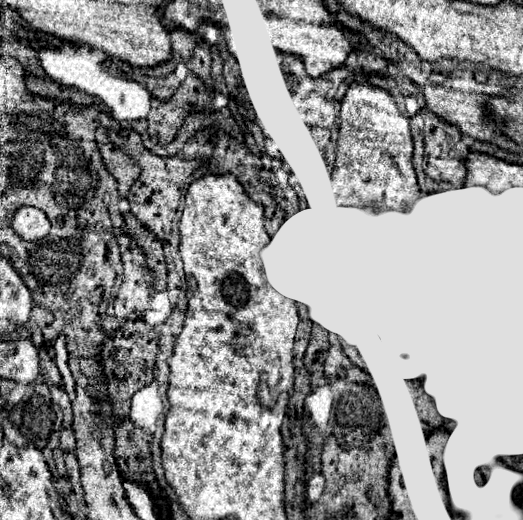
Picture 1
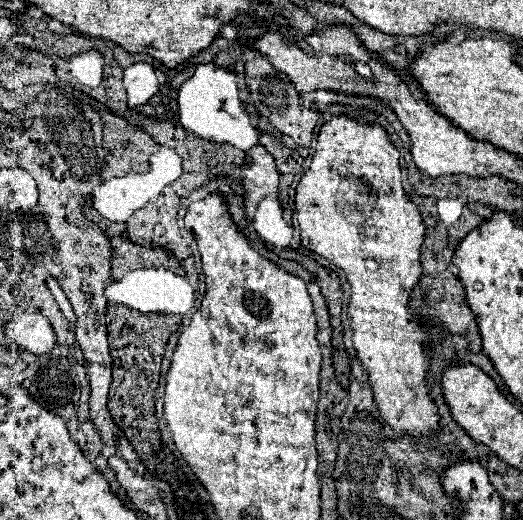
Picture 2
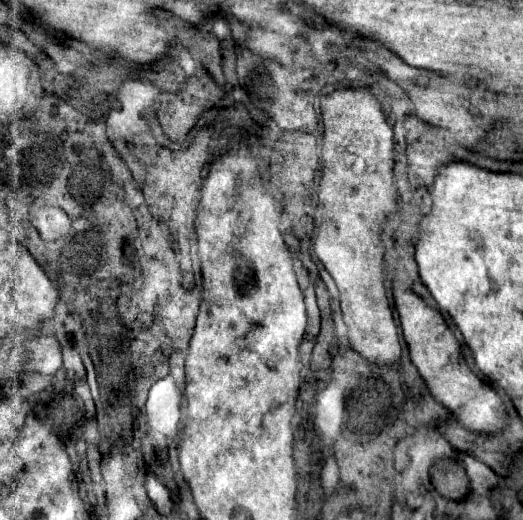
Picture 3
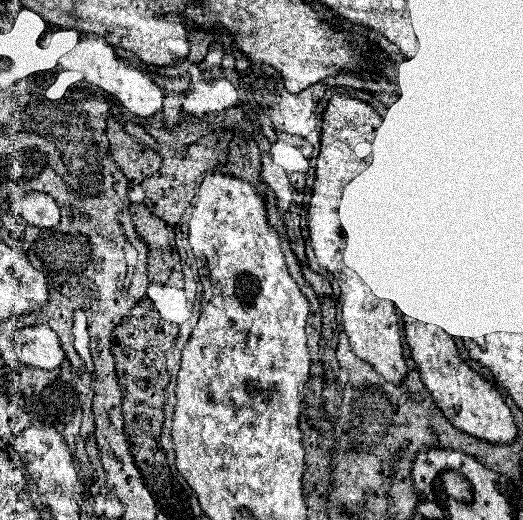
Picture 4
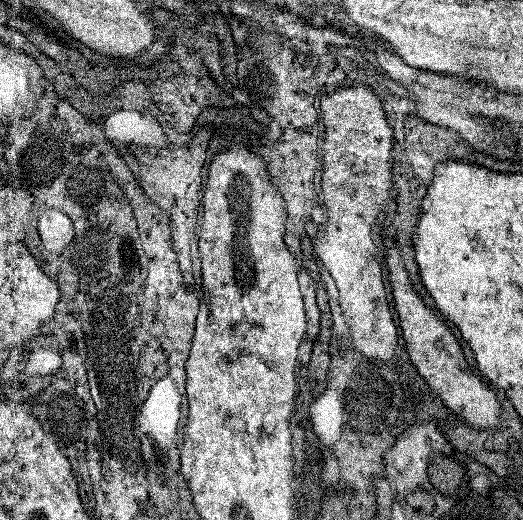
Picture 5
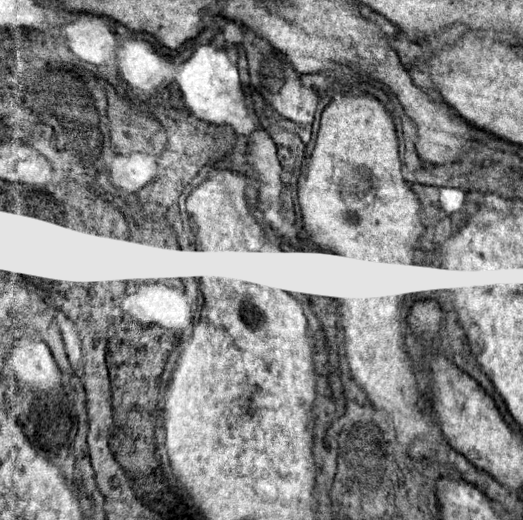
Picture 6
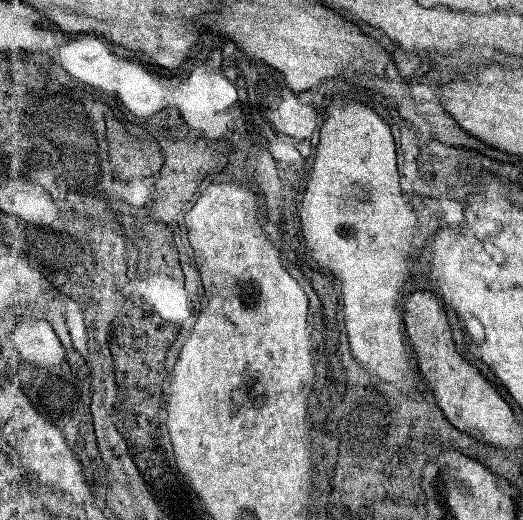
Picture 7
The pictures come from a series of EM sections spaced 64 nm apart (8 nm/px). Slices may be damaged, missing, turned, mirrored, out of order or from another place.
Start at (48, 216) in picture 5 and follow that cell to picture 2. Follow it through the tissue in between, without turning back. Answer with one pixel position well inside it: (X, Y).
(12, 189)

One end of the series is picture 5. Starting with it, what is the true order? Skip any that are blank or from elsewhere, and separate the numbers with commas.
5, 3, 1, 4, 7, 6, 2

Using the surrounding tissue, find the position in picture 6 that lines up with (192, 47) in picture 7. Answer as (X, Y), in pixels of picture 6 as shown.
(194, 27)

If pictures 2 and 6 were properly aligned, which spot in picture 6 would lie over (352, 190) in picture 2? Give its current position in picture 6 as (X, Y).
(353, 178)

